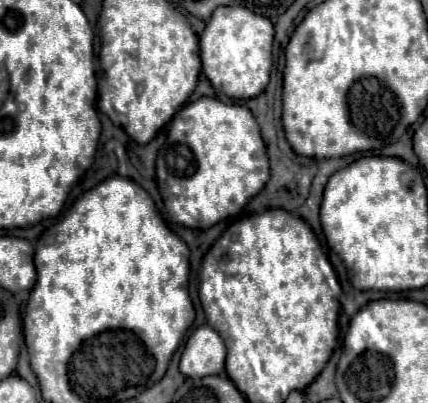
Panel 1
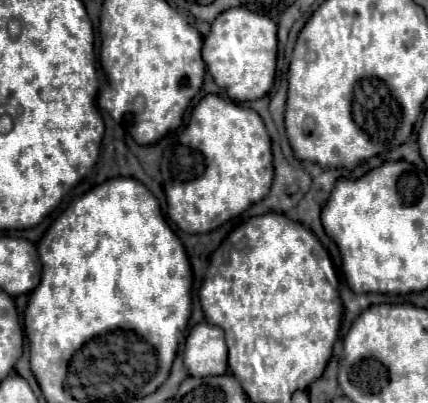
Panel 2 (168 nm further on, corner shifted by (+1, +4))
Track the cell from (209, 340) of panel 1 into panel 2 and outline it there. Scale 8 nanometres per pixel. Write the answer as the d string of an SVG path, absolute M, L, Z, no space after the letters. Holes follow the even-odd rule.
M205 321L195 325L185 341L183 363L189 369L189 375L223 375L227 371L227 345L223 329Z

